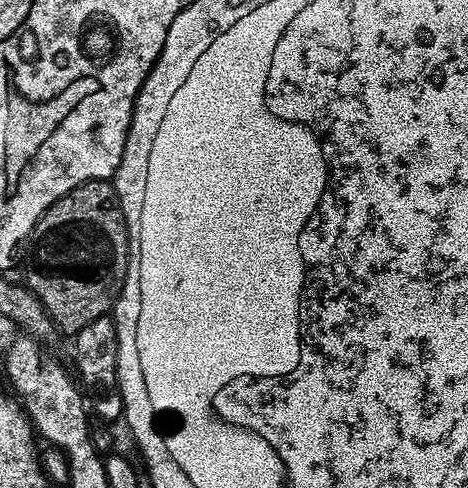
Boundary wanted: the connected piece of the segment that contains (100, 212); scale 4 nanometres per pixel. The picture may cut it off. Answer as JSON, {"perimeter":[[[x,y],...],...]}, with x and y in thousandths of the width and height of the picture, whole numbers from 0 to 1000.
{"perimeter":[[[192,367],[173,383],[158,383],[137,404],[128,404],[107,422],[85,445],[85,453],[75,461],[68,482],[68,500],[73,508],[56,523],[56,572],[53,586],[62,588],[68,602],[94,625],[94,633],[111,650],[118,670],[126,680],[156,691],[165,678],[179,674],[188,658],[205,658],[205,650],[216,645],[235,645],[246,621],[252,619],[252,607],[261,600],[261,588],[269,582],[269,555],[278,549],[278,527],[282,520],[282,492],[269,461],[269,439],[261,432],[261,422],[252,410],[252,391],[244,385],[241,373],[222,367]]]}

